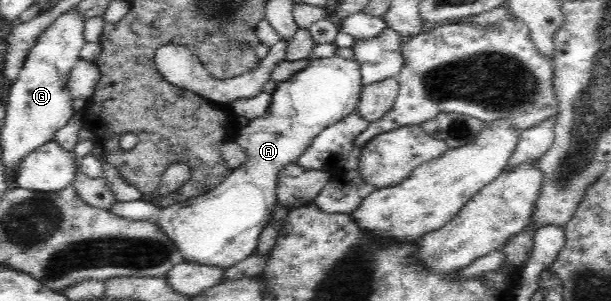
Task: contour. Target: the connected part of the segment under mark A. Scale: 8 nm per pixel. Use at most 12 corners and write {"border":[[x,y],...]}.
{"border":[[341,53],[278,83],[236,133],[244,161],[158,218],[185,262],[231,270],[277,214],[279,172],[354,114],[362,76]]}

